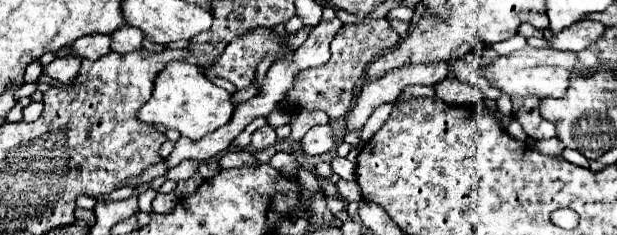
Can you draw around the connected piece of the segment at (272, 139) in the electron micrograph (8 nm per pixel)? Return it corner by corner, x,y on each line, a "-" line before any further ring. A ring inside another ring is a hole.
264,125
264,127
260,127
260,129
256,129
254,133
252,133
252,147
254,149
266,149
266,147
270,147
270,145
276,145
276,141
278,141
278,137
276,137
276,131
270,127
270,125

